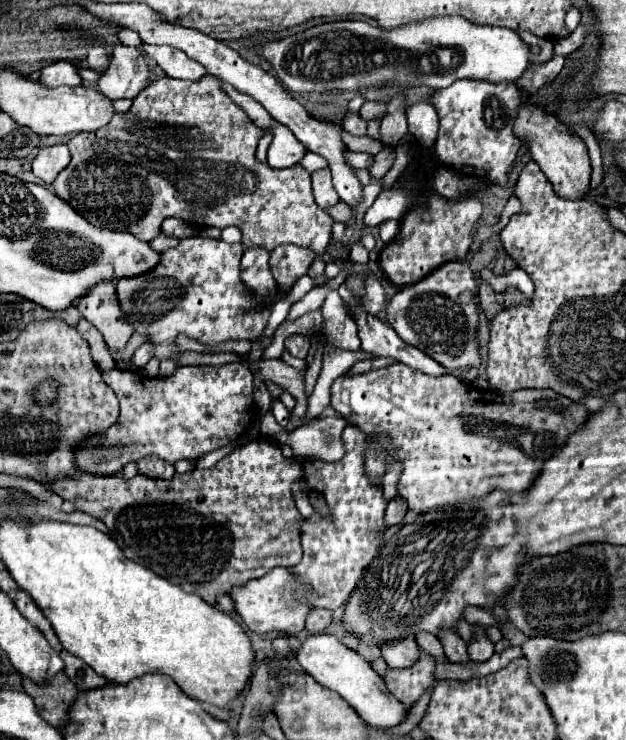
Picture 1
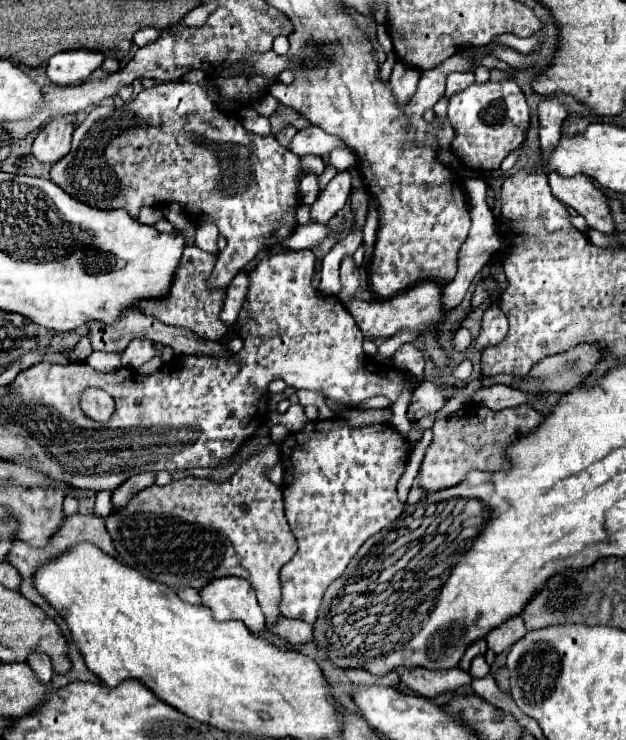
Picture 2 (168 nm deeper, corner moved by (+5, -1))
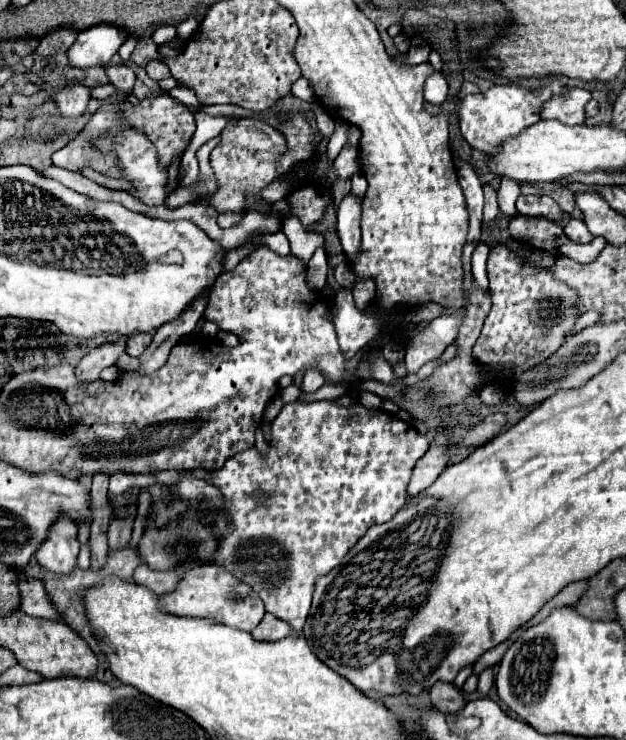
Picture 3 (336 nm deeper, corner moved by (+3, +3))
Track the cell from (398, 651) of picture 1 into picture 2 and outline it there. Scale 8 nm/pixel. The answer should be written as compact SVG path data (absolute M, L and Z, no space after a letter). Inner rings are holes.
M415 668L415 670L401 672L401 680L407 688L411 688L413 692L417 692L425 698L435 698L443 692L451 692L451 690L471 684L471 676L467 672L463 672L461 668L435 670L435 672Z

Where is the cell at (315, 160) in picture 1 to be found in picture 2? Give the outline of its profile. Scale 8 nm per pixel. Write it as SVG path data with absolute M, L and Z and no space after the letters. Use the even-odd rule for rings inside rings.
M335 148L335 150L331 152L331 164L333 164L337 170L347 170L347 168L351 168L355 162L356 156L349 148Z

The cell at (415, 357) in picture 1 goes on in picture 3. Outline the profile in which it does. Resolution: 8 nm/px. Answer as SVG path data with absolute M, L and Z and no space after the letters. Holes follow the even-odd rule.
M347 194L337 210L337 234L343 244L343 252L353 262L361 252L361 200Z

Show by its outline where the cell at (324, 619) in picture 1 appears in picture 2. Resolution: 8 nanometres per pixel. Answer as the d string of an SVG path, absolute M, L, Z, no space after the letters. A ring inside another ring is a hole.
M279 616L279 620L275 622L271 634L283 638L289 644L305 644L307 640L311 640L311 624Z

